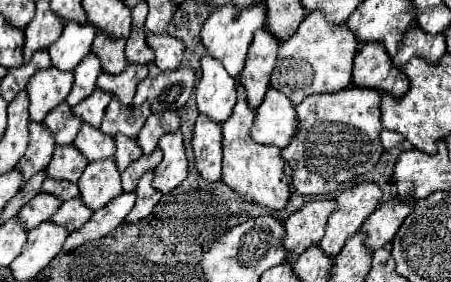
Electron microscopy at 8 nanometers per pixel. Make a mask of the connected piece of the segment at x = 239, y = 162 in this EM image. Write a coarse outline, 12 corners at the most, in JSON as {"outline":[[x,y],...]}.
{"outline":[[238,103],[222,123],[222,181],[244,199],[286,207],[290,179],[276,145],[250,137],[256,111]]}

